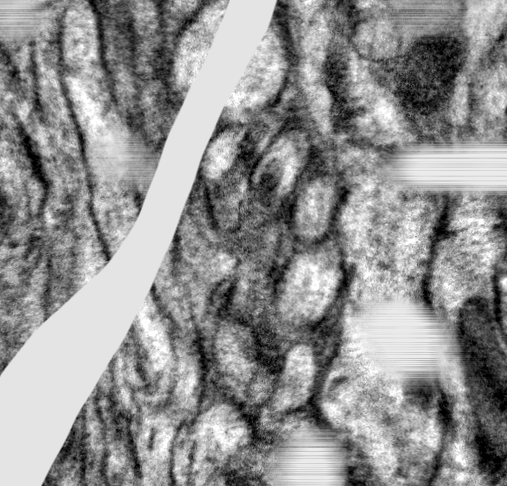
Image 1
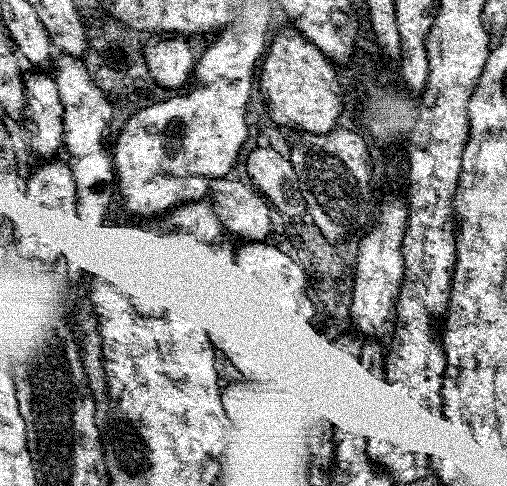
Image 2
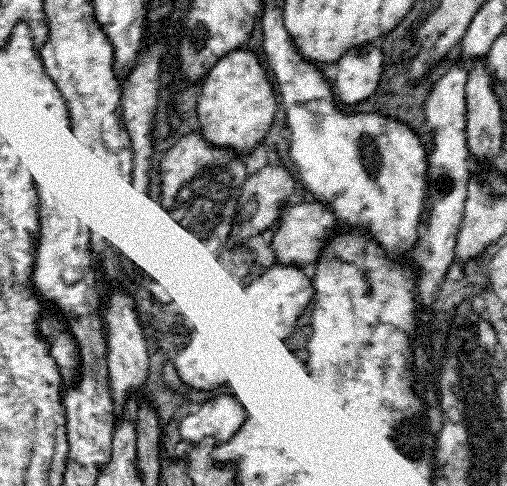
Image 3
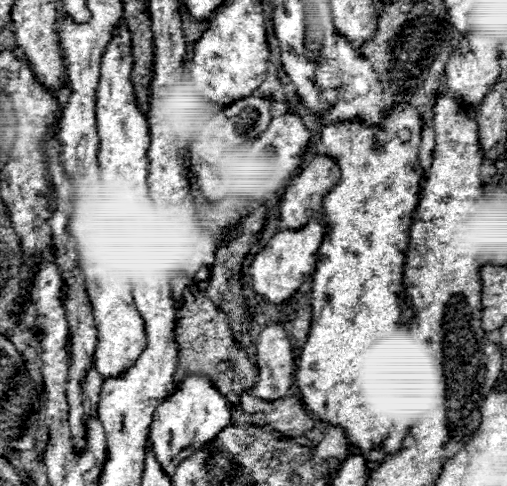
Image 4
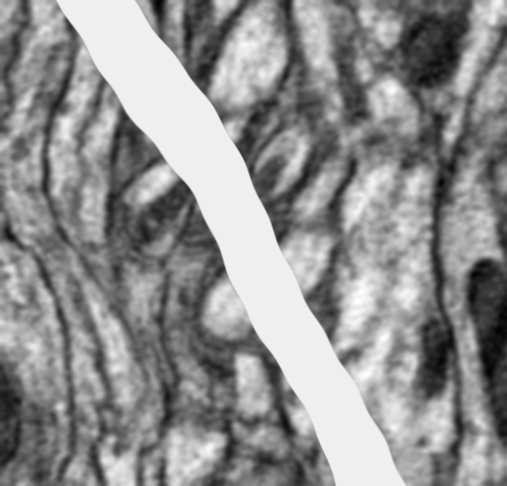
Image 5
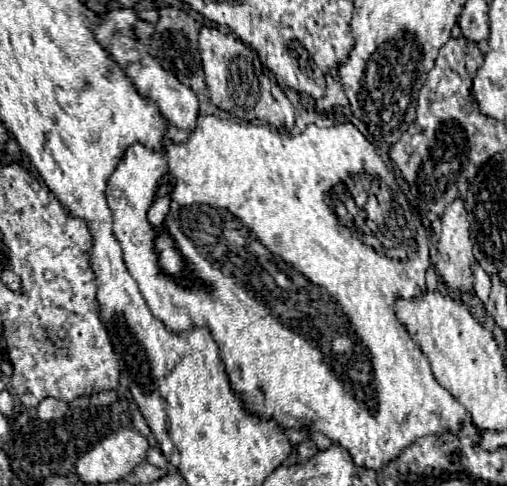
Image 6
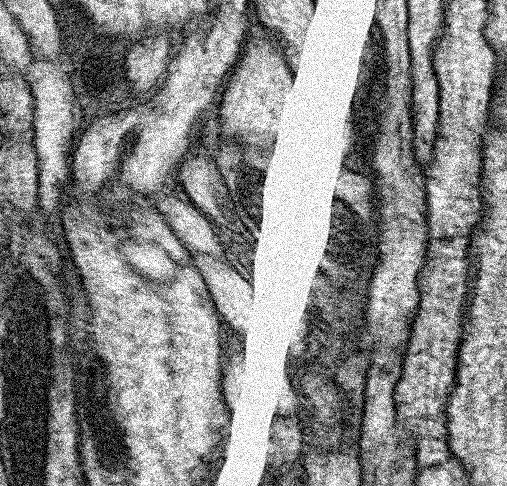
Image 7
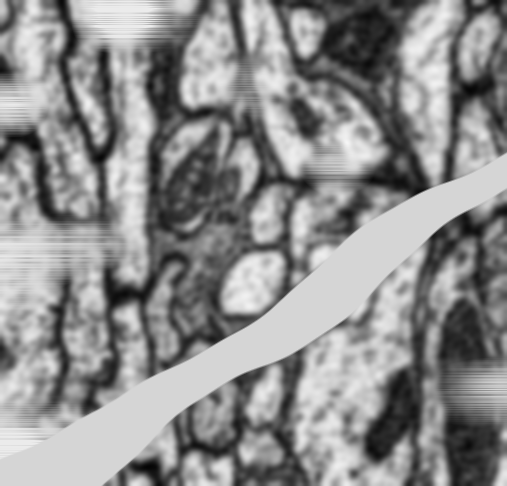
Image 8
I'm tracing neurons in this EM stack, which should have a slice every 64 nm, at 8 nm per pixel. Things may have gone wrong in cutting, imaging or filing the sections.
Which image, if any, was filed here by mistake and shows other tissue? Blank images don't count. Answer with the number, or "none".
6

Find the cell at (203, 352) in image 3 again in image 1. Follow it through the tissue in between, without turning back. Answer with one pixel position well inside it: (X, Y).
(314, 282)

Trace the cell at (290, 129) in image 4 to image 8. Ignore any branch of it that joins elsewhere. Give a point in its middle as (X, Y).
(241, 172)

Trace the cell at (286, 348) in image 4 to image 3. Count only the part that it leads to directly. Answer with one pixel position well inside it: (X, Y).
(217, 418)

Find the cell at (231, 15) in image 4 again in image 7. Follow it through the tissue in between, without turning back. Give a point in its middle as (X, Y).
(259, 103)

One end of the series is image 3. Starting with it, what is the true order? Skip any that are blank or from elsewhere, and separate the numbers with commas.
3, 2, 7, 8, 5, 1, 4

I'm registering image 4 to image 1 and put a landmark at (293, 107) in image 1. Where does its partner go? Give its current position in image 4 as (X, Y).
(277, 99)

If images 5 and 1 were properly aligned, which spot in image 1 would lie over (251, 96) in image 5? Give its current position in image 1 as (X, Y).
(244, 116)

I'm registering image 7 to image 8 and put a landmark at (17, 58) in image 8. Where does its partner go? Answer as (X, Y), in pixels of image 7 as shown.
(479, 75)

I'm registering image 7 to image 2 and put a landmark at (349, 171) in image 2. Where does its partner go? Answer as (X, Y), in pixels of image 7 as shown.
(356, 215)

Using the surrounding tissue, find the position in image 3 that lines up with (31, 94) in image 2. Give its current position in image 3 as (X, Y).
(495, 68)

